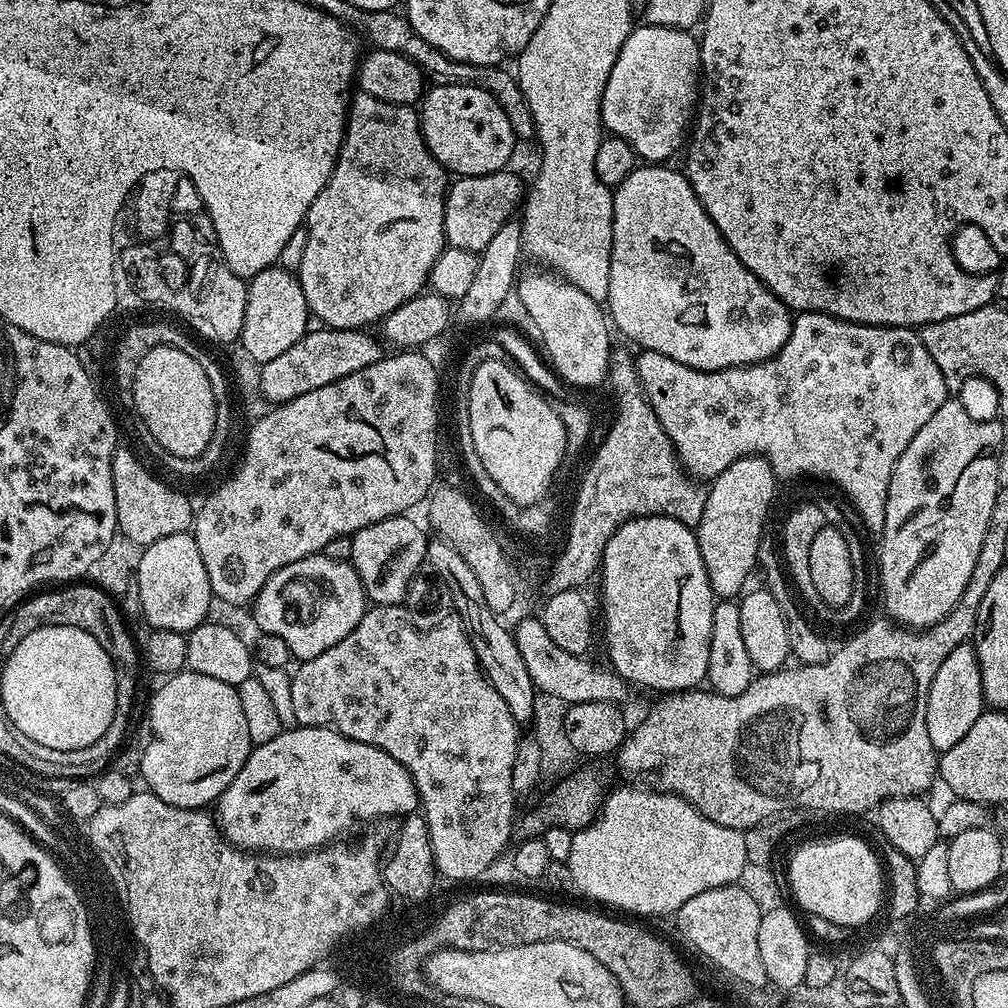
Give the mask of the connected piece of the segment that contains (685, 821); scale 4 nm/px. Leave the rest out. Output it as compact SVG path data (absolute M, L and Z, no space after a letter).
M620 788L609 796L607 793L602 811L596 819L588 827L573 831L570 858L566 863L575 891L597 900L592 901L597 905L612 910L625 908L640 916L671 917L683 904L690 902L694 894L739 881L743 867L748 863L744 832L741 829L727 828L706 818L680 796L655 790L643 791Z

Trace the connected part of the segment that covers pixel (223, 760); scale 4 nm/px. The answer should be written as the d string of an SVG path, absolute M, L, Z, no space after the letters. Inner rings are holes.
M191 670L167 677L163 683L148 704L152 730L145 752L140 754L138 772L148 783L147 791L162 798L162 802L203 809L211 800L219 801L254 747L246 730L240 694L231 684Z

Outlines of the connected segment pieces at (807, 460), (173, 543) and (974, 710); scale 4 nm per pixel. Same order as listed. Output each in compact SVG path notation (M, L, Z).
M801 312L792 321L792 333L788 341L782 346L782 350L778 350L778 354L770 360L764 360L761 364L746 364L742 368L727 368L721 372L703 372L702 370L694 370L690 366L682 366L682 362L674 362L674 358L666 358L666 354L658 354L647 350L639 353L641 356L637 358L636 364L634 360L634 376L638 381L638 387L644 393L644 399L648 405L654 410L654 414L658 418L658 422L662 426L662 430L668 436L673 448L675 449L676 458L681 468L689 477L699 478L701 481L711 481L718 474L722 474L722 470L726 470L726 466L730 466L734 462L738 462L743 456L760 456L768 461L768 465L772 467L772 471L776 473L781 481L792 480L795 476L821 476L824 480L829 480L832 484L837 484L846 495L852 499L852 504L856 507L858 515L864 519L864 524L872 530L878 530L884 525L886 518L886 494L890 490L890 474L894 474L894 466L898 462L898 458L902 454L902 450L906 450L906 446L910 446L910 438L914 438L914 434L918 434L918 430L922 430L922 426L926 426L926 422L930 422L930 418L934 418L934 410L938 410L938 406L942 406L945 400L950 396L950 385L944 380L942 370L938 370L938 362L934 362L934 358L930 358L930 354L926 350L926 346L922 346L919 335L910 328L883 328L882 326L874 326L873 324L855 324L849 320L839 320L825 312Z
M191 531L170 534L170 538L158 538L158 542L147 545L140 553L134 577L141 594L142 620L143 623L148 623L149 629L161 628L187 634L209 619L208 607L214 604L212 587L206 574L206 566L202 566L202 554L198 554L196 537Z
M968 642L959 644L950 650L950 654L946 654L946 662L938 666L938 674L934 674L934 682L930 682L930 694L926 698L926 734L930 734L930 742L937 753L943 754L950 750L950 746L958 746L966 730L978 722L985 708L980 663L975 647Z

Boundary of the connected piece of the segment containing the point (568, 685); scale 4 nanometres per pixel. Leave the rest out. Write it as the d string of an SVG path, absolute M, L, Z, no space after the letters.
M535 615L520 620L514 627L516 645L522 653L522 662L526 662L526 671L534 682L537 693L553 696L561 700L564 706L570 704L581 704L582 702L623 703L630 694L627 681L621 679L617 673L610 668L587 664L584 656L566 654L559 646L554 646L550 634L546 634L546 626Z

